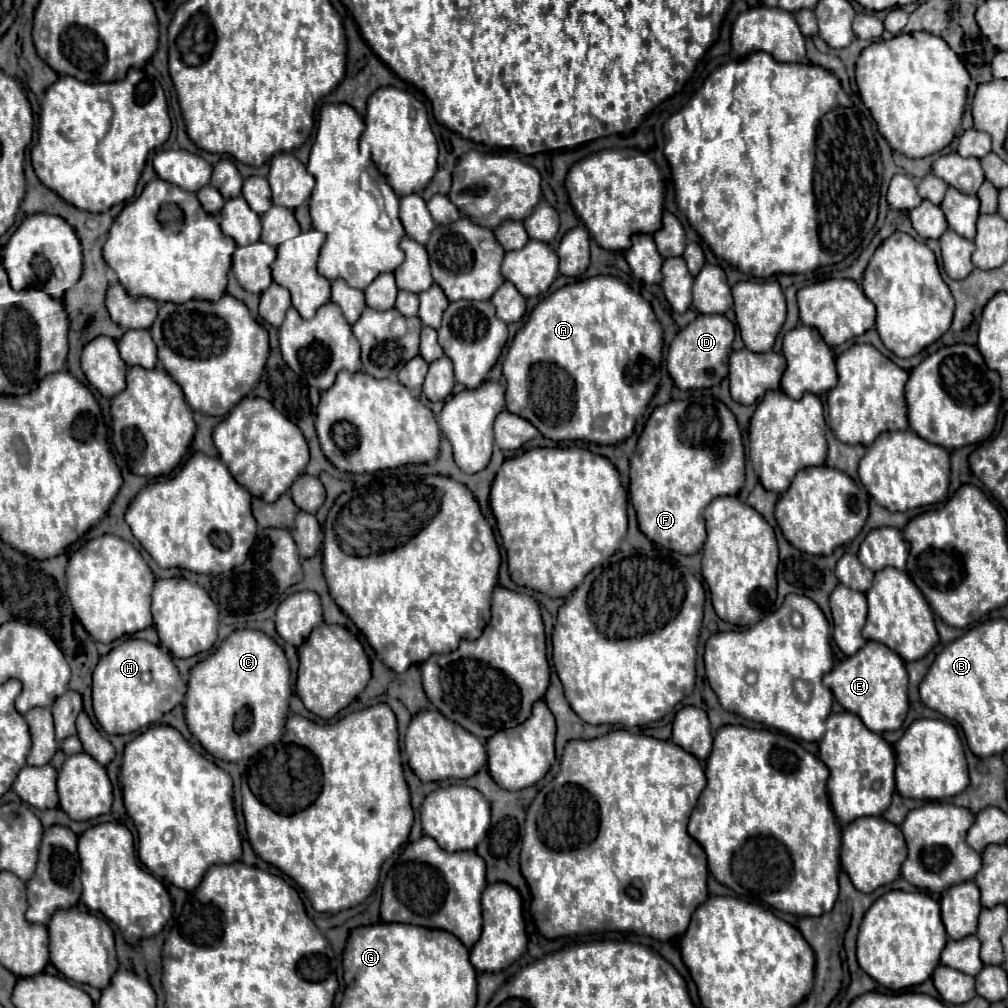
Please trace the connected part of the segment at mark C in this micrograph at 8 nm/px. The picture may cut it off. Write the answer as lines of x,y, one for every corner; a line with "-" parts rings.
236,630
220,644
216,652
190,670
184,716
190,732
212,756
226,762
238,762
242,758
252,758
260,750
280,740
284,722
288,718
291,695
290,668
284,650
260,630

